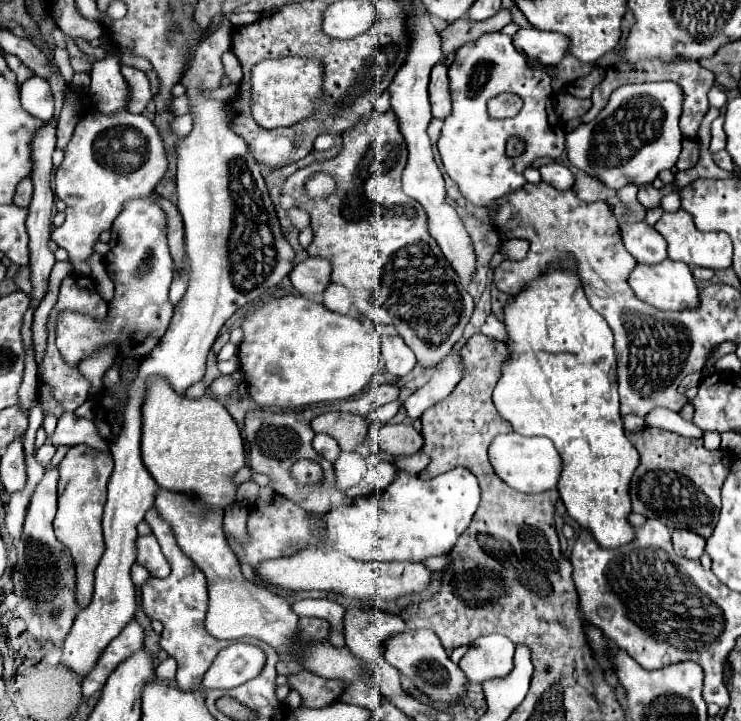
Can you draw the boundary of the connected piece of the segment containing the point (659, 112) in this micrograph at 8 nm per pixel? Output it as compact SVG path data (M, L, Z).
M671 81L641 83L623 85L619 91L613 91L599 119L583 123L567 135L569 161L611 189L621 189L627 183L653 183L659 171L671 169L677 163L683 141L679 129L681 97L665 91L679 91L679 85Z

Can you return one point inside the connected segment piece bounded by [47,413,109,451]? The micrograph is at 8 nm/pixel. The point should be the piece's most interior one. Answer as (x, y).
(71, 429)

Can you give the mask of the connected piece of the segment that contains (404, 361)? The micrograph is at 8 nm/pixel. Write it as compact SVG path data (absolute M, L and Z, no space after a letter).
M383 335L381 337L381 355L385 359L387 371L395 377L407 375L417 363L413 351L397 335Z

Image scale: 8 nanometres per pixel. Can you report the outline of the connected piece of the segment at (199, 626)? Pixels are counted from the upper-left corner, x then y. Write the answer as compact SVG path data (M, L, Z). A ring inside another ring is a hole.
M151 507L145 515L147 525L151 527L151 533L157 537L163 555L167 557L169 565L171 565L171 575L165 579L147 579L145 585L141 587L141 607L145 611L145 615L149 619L157 619L165 625L163 633L161 633L161 647L177 661L177 685L183 691L191 691L195 689L205 671L211 667L215 655L229 647L231 641L221 641L215 639L207 629L205 629L205 615L207 615L207 581L205 575L199 571L199 567L181 553L171 529L167 527L167 523L163 523L163 519L159 517L159 513Z

